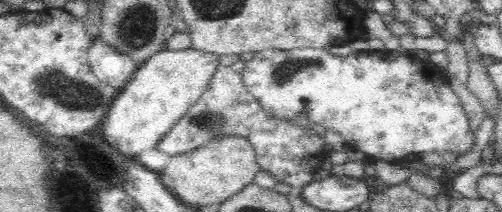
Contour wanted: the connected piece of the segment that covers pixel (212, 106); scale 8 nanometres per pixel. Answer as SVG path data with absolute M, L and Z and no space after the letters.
M223 65L219 66L209 89L200 100L178 122L172 124L172 128L154 147L172 157L194 150L210 138L222 134L245 136L254 147L259 167L270 172L278 183L285 182L296 188L303 188L313 182L314 172L328 159L330 152L325 139L316 135L311 128L306 129L296 121L278 121L268 117L260 103L246 90L241 74Z

